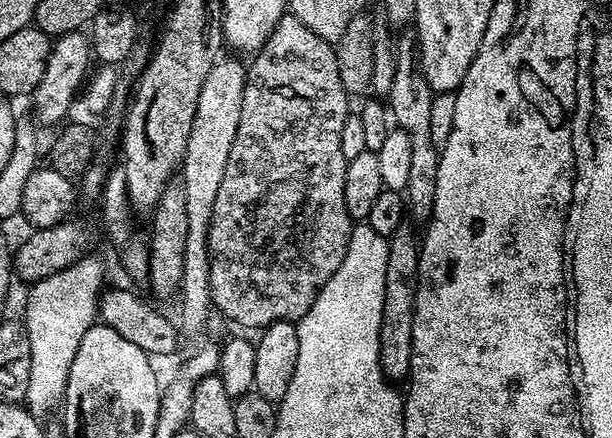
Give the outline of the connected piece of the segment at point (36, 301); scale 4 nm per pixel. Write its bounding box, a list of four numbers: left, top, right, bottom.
[24,256,104,420]

